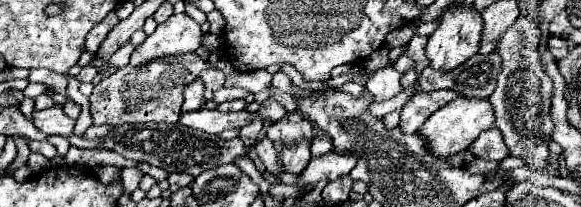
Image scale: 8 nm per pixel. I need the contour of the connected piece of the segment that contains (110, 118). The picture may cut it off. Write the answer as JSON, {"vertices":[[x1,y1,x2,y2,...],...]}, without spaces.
{"vertices":[[180,54,180,56,164,56,156,58,152,62,146,62,140,68,132,68,130,64,124,68,118,68,114,74,104,78,94,92,90,94,90,104,96,110,92,112,94,124,106,124,106,126,118,126,124,122,166,122,174,124,178,120,182,102,180,96,184,88,194,82,202,70,210,68,210,62,204,62,198,54]]}

